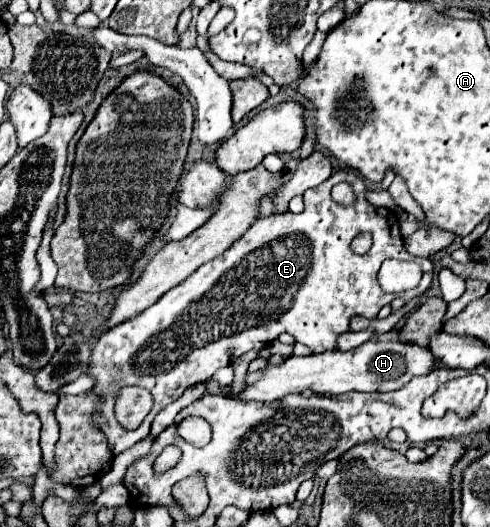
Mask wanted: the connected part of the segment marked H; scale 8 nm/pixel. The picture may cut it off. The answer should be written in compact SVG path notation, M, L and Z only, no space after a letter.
M371 339L351 351L327 351L321 355L289 357L281 365L269 365L265 373L253 385L247 385L239 395L235 395L233 389L227 389L225 397L239 401L277 401L289 393L303 393L305 389L321 395L341 395L349 391L395 391L409 383L413 377L425 375L433 369L435 357L427 347L413 343L383 343Z

